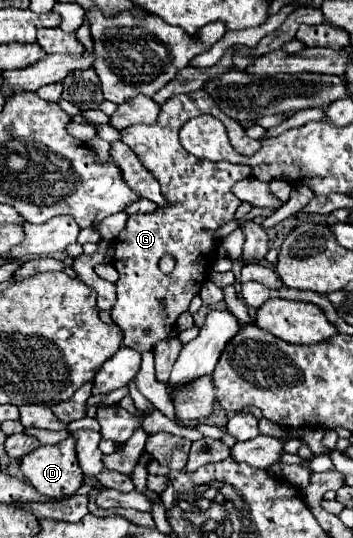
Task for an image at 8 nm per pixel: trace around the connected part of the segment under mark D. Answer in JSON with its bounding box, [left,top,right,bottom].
[20,437,84,499]

